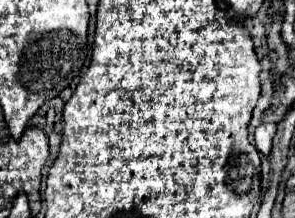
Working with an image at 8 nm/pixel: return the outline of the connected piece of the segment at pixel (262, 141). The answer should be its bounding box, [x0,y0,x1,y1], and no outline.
[255,124,277,156]

